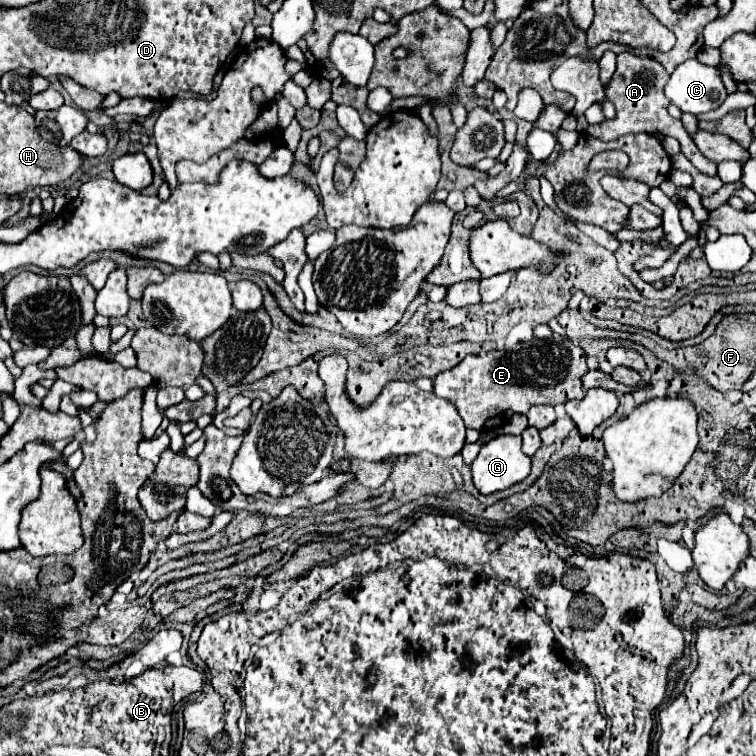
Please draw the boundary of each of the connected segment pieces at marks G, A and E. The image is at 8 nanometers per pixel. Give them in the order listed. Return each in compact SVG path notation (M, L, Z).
M501 434L489 440L471 464L473 484L483 494L495 494L525 480L531 458L521 452L521 436Z
M619 54L617 56L617 70L611 78L611 84L607 86L607 100L615 106L617 110L617 118L615 120L605 120L597 126L589 126L587 132L603 142L609 140L617 140L623 134L637 134L637 132L661 132L665 136L675 136L681 144L681 152L685 154L685 158L703 174L715 176L717 174L717 164L711 164L711 160L707 160L697 148L695 144L691 144L691 136L687 134L687 130L683 128L681 120L675 120L667 114L667 106L669 100L663 94L663 86L667 84L669 74L665 72L665 68L651 60L651 58L639 58L635 54Z
M533 338L519 342L511 352L493 350L483 356L463 358L451 372L441 372L435 378L435 394L449 400L467 428L481 432L499 430L511 414L527 414L535 404L555 406L567 400L581 400L585 396L581 378L587 372L585 352L567 338Z

